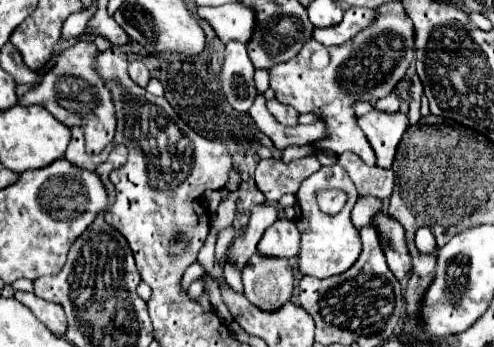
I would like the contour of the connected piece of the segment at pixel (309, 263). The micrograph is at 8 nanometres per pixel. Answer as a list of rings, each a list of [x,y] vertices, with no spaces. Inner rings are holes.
[[[340,164],[332,166],[322,166],[316,174],[312,174],[304,184],[300,186],[300,192],[296,194],[296,226],[302,234],[302,250],[300,250],[300,272],[310,274],[316,278],[330,278],[336,274],[346,272],[348,268],[354,266],[362,252],[362,242],[360,242],[360,232],[354,228],[351,222],[351,212],[359,198],[356,186],[348,178],[346,170]],[[339,189],[348,192],[348,202],[342,208],[340,214],[329,216],[323,213],[318,206],[316,190]]]

